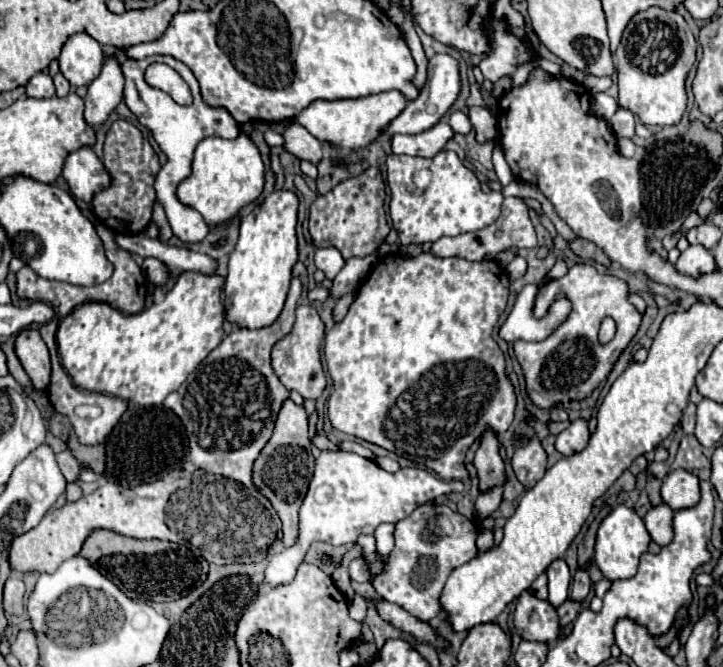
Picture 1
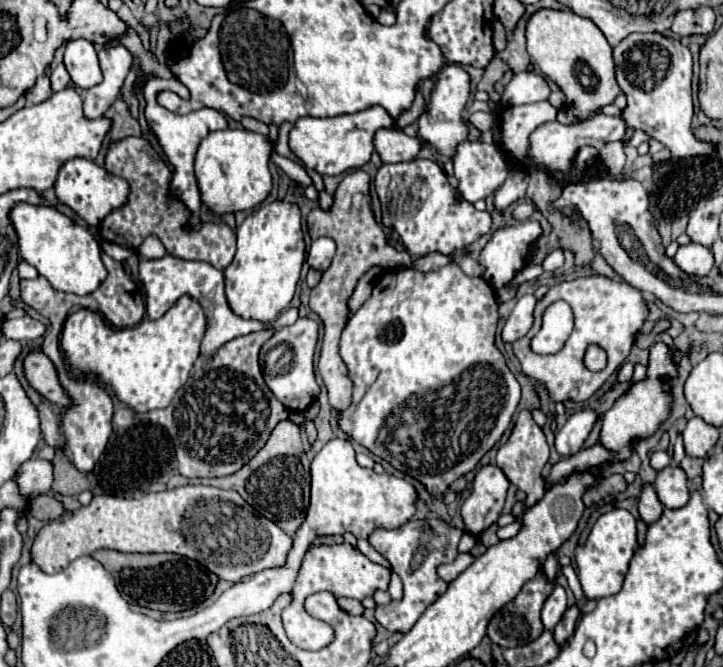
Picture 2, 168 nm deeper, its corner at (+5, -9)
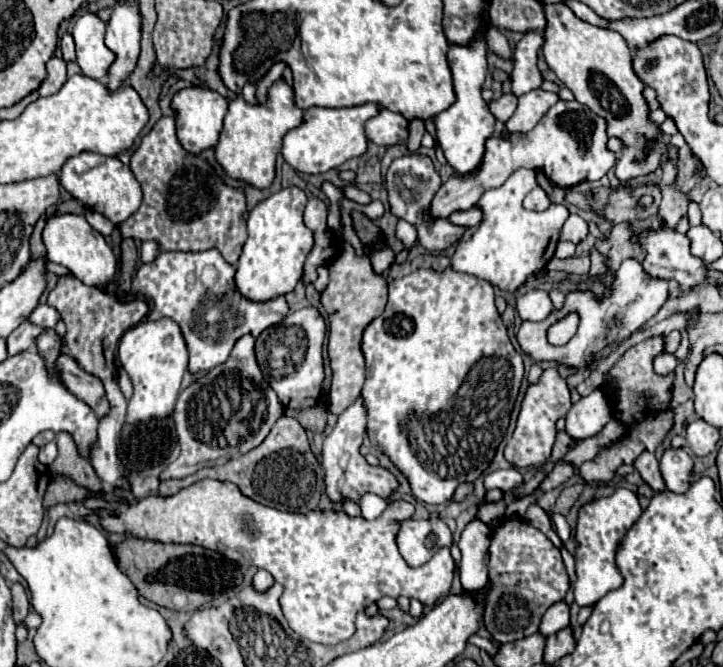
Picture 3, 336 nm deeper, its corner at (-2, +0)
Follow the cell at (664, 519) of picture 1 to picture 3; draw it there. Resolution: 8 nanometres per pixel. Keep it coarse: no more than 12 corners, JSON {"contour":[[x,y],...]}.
{"contour":[[641,452],[633,466],[655,494],[665,490],[653,452]]}

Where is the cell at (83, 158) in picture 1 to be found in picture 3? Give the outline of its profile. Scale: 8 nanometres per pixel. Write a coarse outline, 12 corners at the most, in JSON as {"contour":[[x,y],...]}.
{"contour":[[81,152],[59,182],[85,208],[123,222],[137,178],[113,156]]}

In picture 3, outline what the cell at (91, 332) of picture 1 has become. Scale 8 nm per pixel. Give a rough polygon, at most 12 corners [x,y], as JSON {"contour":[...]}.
{"contour":[[175,320],[119,340],[133,384],[127,422],[173,412],[189,364]]}

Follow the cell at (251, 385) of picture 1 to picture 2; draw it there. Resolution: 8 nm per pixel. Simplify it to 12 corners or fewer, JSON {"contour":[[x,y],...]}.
{"contour":[[228,341],[166,409],[180,475],[226,477],[288,419],[258,351]]}

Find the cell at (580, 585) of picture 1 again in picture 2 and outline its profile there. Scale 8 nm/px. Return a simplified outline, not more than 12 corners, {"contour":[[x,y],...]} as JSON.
{"contour":[[570,607],[554,627],[554,641],[564,647],[574,635],[580,611]]}

